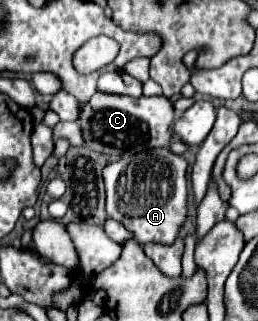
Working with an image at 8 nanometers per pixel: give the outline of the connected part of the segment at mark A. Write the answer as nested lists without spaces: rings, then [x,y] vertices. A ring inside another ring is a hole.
[[[167,148],[125,156],[103,168],[107,216],[121,222],[139,244],[173,244],[187,214],[187,162]]]

